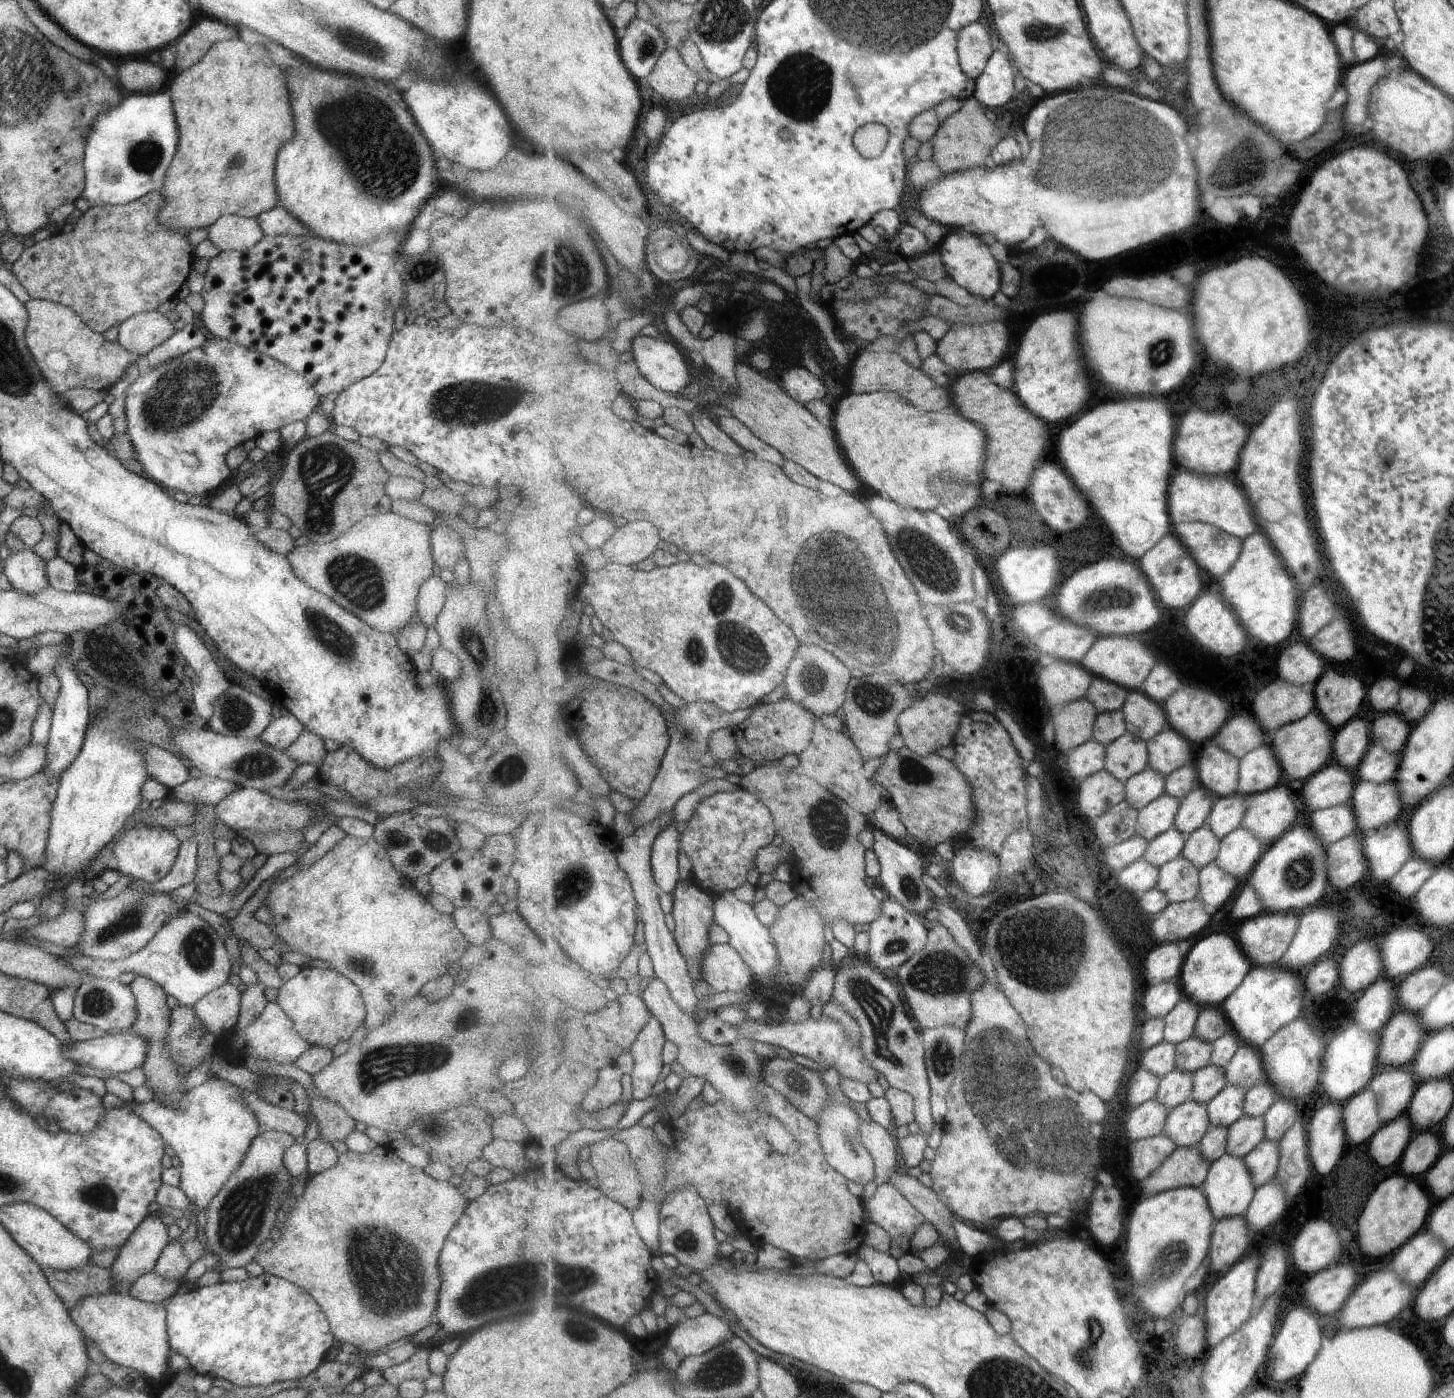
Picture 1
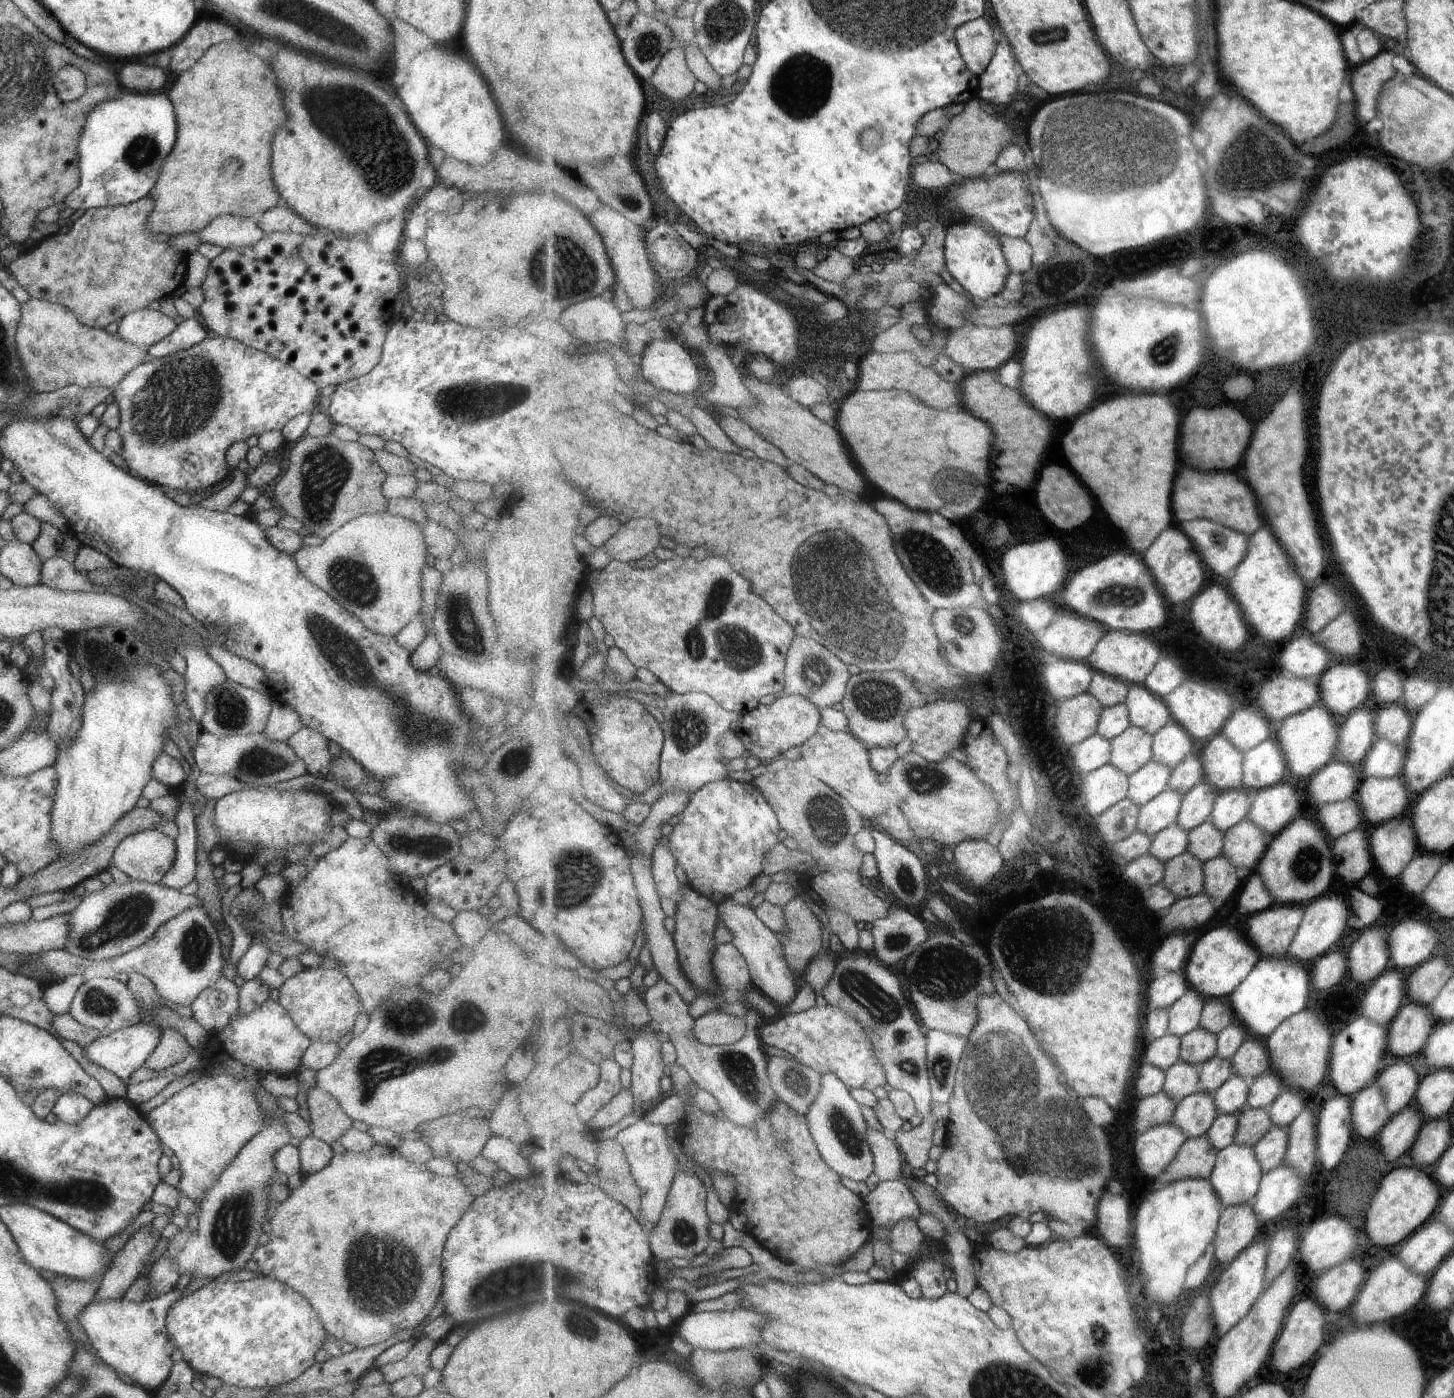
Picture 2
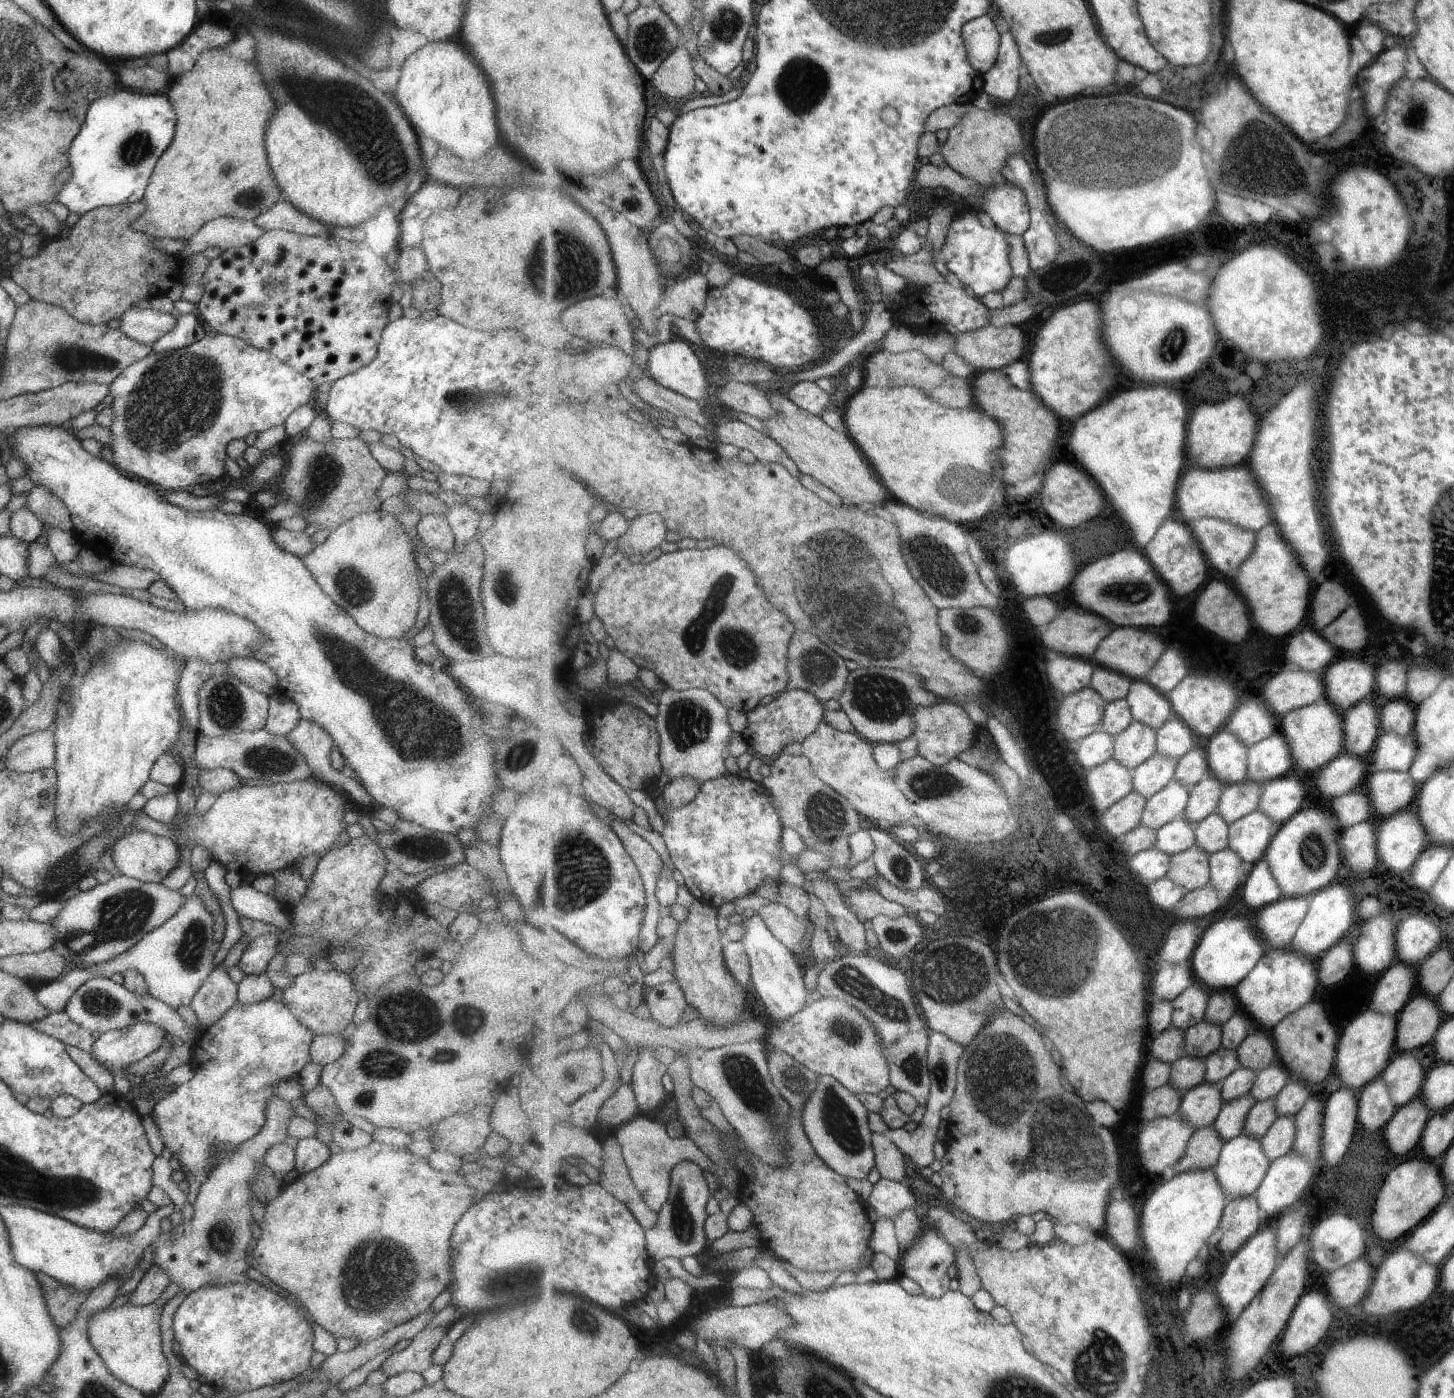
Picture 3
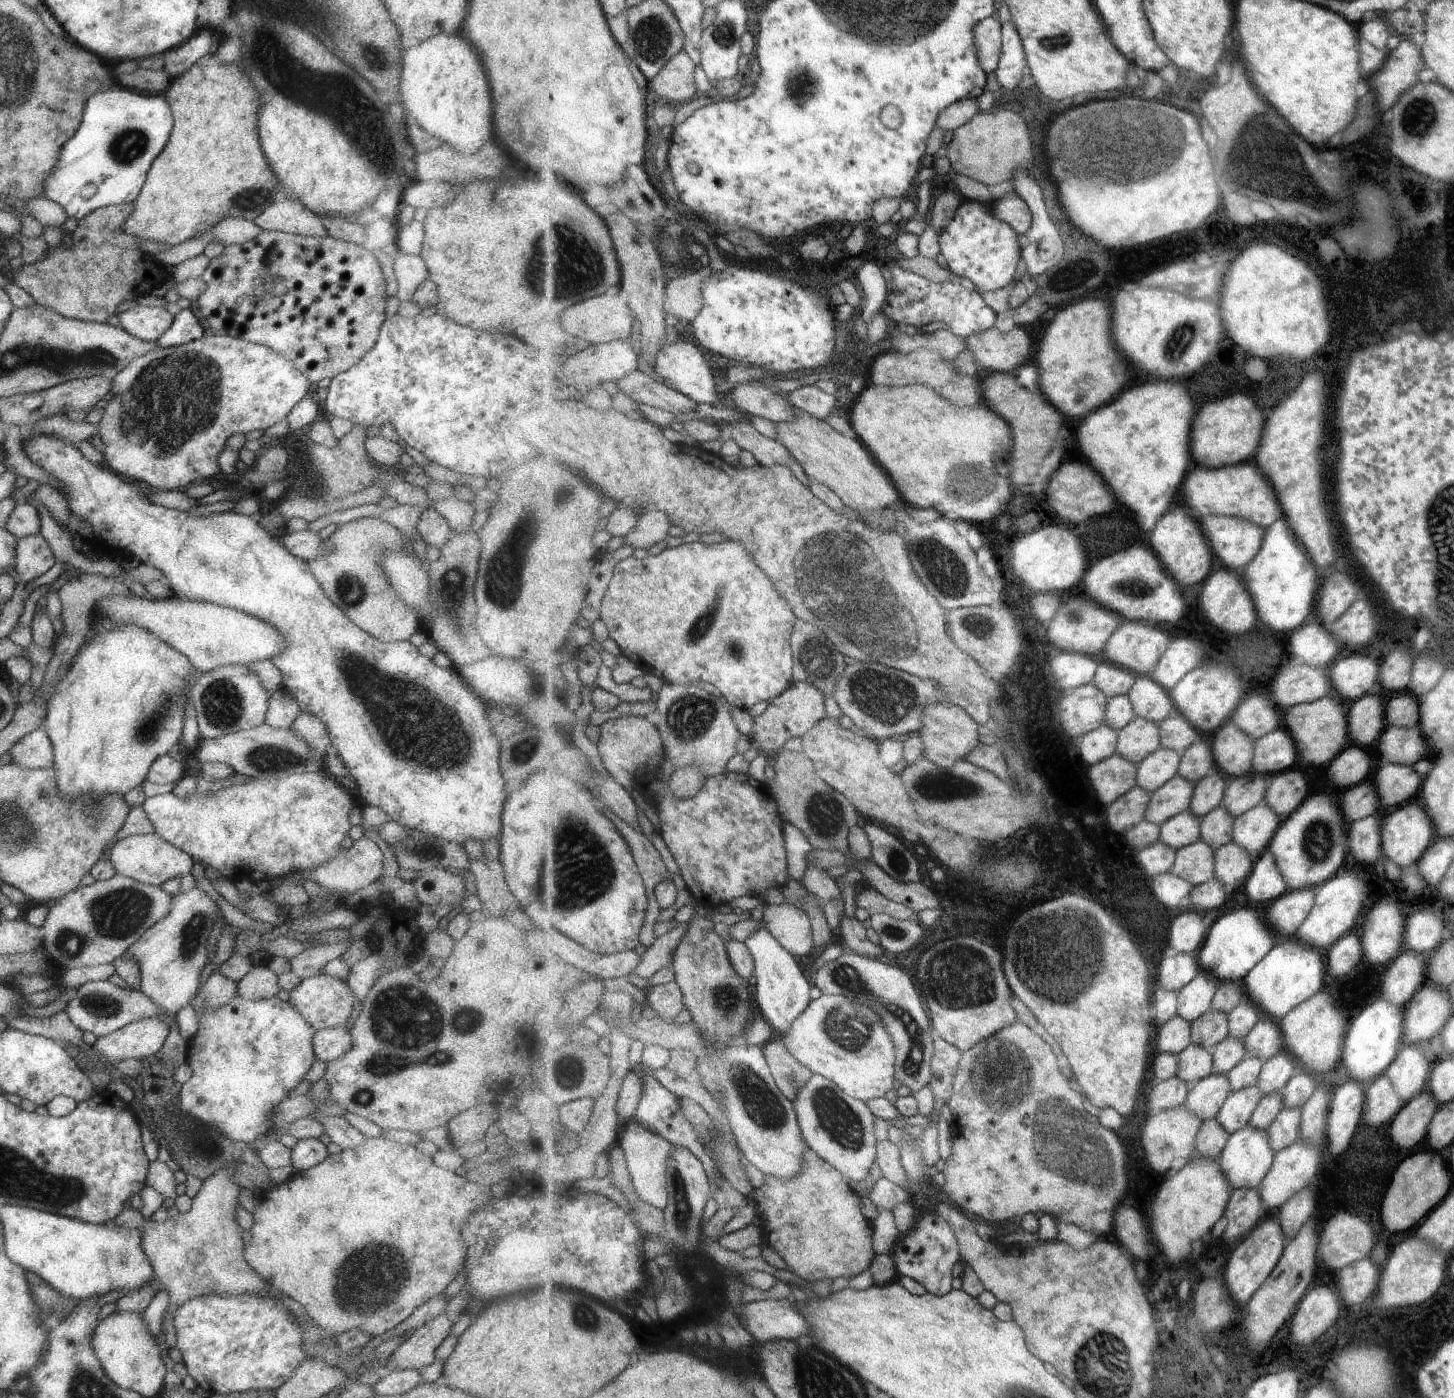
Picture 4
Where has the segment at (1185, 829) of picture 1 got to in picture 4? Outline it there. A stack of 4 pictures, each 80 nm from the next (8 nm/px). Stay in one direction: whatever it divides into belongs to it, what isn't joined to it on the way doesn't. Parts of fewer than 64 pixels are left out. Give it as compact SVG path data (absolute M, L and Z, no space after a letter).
M1221 770L1202 778L1196 784L1189 810L1202 818L1221 807L1230 780L1231 778Z

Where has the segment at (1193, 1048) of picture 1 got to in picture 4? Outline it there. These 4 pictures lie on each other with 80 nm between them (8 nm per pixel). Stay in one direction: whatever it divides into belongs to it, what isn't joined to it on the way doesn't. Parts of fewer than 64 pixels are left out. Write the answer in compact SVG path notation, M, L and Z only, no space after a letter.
M1211 1010L1194 1020L1191 1042L1211 1050L1228 1038L1228 1014Z

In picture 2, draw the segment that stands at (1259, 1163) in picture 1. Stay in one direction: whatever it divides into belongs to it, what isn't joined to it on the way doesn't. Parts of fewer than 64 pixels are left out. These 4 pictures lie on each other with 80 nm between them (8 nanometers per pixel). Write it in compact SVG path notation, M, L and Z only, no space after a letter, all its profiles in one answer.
M1272 1128L1255 1146L1264 1174L1282 1166L1288 1149L1288 1128Z

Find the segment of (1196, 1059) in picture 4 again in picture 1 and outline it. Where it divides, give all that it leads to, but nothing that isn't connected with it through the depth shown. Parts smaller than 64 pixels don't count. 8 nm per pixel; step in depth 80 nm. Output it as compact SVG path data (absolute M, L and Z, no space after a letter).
M1175 1069L1161 1079L1157 1094L1153 1100L1173 1110L1190 1100L1193 1094L1195 1073Z

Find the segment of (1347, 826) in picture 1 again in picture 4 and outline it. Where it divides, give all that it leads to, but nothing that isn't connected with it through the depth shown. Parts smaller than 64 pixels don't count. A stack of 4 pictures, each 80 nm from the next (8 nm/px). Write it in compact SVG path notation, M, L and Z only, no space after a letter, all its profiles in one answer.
M1361 782L1343 790L1338 801L1339 808L1343 808L1343 818L1353 822L1375 814L1378 797L1374 785Z

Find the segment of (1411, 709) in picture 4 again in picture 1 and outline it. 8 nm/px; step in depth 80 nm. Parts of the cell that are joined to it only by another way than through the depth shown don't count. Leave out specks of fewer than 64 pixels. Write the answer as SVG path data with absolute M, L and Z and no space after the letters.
M1395 711L1375 714L1371 723L1370 737L1373 745L1381 746L1387 753L1397 754L1402 750L1409 726Z

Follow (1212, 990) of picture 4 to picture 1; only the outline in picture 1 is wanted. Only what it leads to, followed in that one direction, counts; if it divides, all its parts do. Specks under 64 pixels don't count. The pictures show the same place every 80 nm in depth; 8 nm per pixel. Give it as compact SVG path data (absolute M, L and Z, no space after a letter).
M1184 998L1165 1018L1164 1042L1178 1045L1194 1036L1201 1007L1192 999Z

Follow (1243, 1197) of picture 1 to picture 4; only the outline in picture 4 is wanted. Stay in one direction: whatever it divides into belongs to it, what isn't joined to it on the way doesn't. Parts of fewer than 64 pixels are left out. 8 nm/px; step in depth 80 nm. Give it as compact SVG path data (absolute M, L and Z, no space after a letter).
M1249 1124L1229 1137L1221 1156L1222 1171L1233 1190L1257 1189L1271 1170L1275 1162L1275 1153L1270 1143L1268 1130L1259 1130Z

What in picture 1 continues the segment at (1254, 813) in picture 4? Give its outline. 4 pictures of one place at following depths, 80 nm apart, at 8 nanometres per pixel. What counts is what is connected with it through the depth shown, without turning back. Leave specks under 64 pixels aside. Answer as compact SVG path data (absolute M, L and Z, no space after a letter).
M1243 826L1221 841L1216 863L1231 876L1251 874L1267 847Z

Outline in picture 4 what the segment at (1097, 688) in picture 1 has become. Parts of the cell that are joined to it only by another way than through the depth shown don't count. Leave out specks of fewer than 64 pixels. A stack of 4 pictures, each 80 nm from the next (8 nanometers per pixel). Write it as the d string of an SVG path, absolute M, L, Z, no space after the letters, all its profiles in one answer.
M1103 660L1096 672L1094 683L1111 698L1117 695L1127 695L1137 679L1138 676L1134 672Z

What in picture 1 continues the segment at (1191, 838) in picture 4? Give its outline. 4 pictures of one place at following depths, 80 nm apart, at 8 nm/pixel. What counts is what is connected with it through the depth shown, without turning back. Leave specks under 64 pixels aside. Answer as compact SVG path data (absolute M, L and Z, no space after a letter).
M1171 827L1165 834L1159 835L1150 842L1143 859L1160 869L1163 865L1182 856L1186 839L1182 832Z

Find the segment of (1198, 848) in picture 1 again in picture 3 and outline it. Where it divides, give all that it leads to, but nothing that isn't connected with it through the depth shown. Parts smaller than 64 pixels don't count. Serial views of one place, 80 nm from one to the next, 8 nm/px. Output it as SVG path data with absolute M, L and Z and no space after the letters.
M1217 812L1196 825L1196 846L1211 856L1224 851L1230 843L1230 824Z

